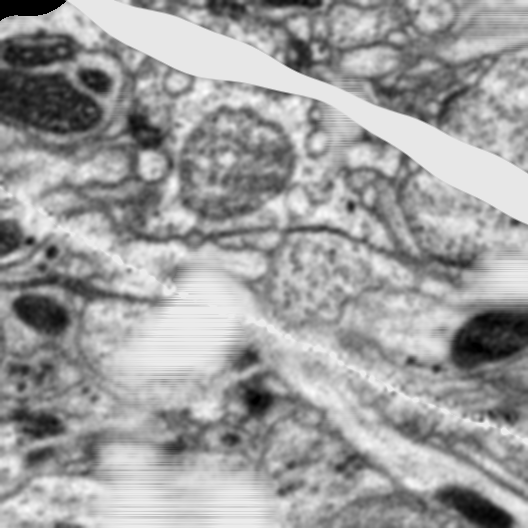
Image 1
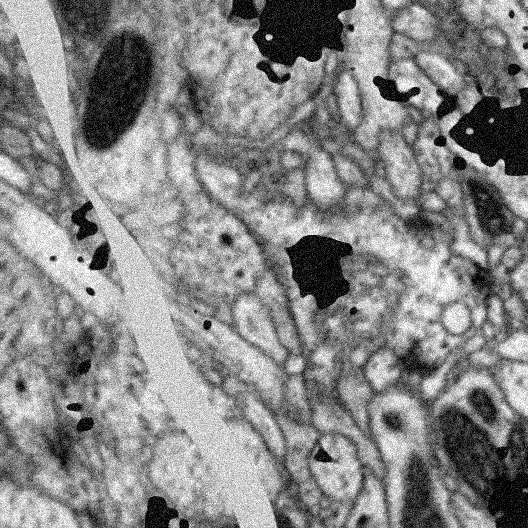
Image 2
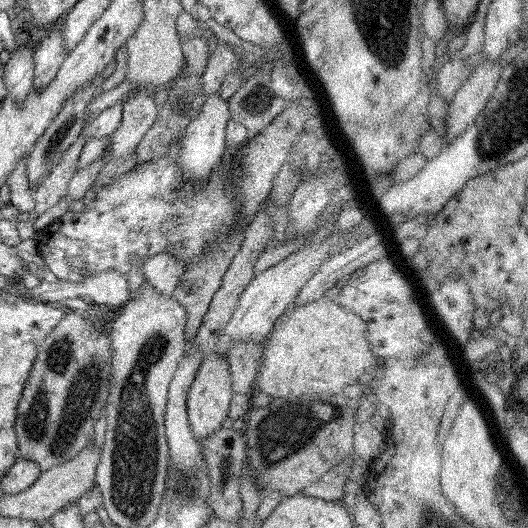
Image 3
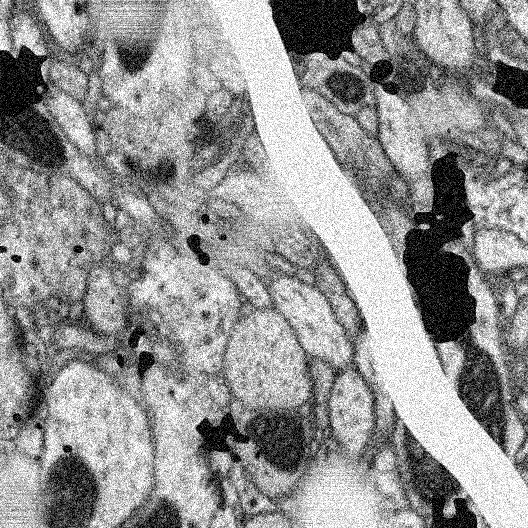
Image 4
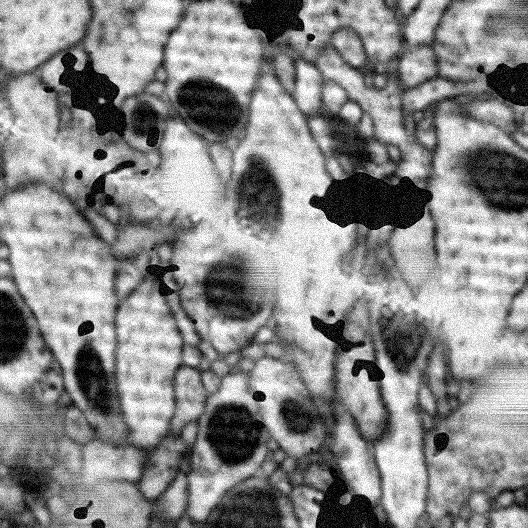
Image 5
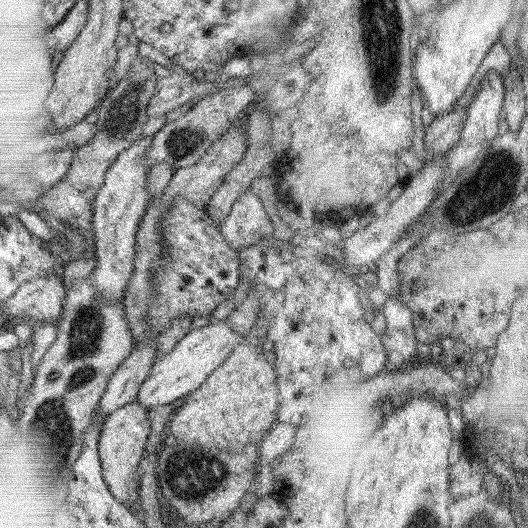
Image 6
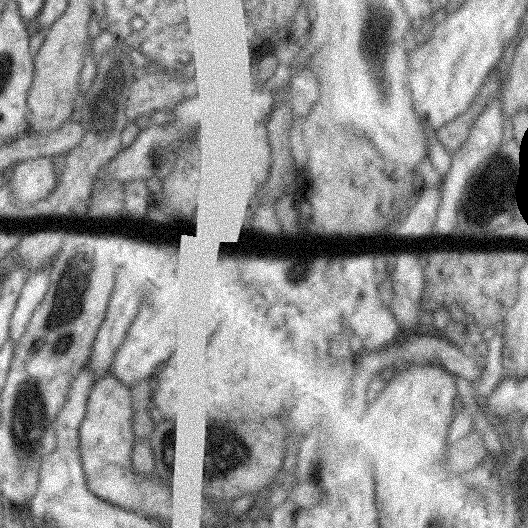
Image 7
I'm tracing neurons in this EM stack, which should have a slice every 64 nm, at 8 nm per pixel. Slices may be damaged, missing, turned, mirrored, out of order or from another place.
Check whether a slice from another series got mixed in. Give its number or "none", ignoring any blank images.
5

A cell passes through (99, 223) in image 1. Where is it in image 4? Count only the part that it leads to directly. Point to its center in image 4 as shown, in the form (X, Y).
(350, 410)

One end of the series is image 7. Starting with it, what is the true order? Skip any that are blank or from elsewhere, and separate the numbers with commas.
7, 6, 4, 3, 2, 1

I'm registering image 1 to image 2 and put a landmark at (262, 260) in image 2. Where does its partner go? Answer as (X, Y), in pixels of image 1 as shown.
(303, 229)

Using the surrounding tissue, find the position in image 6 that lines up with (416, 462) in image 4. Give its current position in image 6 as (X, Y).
(62, 468)

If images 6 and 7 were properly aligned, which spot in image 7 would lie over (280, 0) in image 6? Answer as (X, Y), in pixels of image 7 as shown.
(286, 6)

